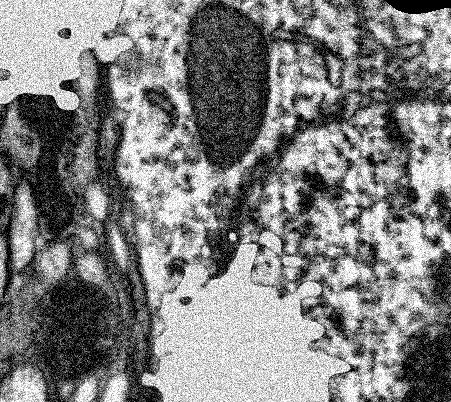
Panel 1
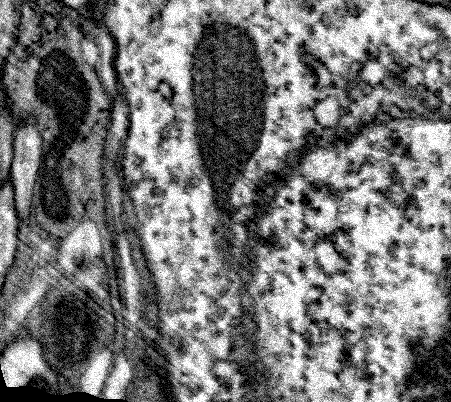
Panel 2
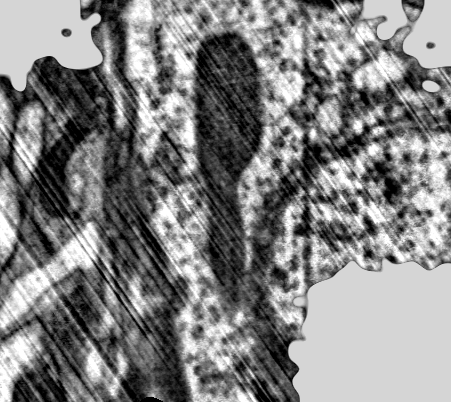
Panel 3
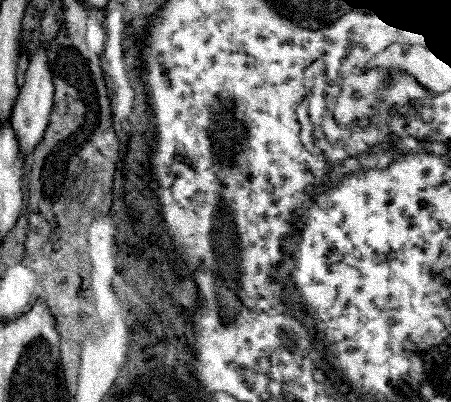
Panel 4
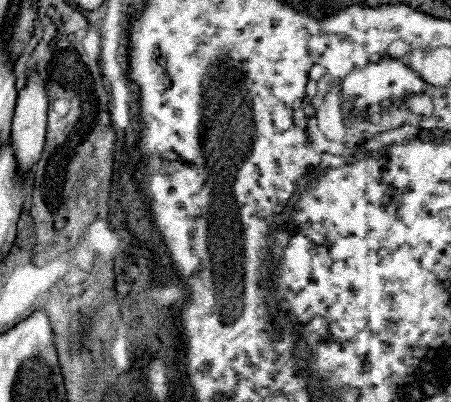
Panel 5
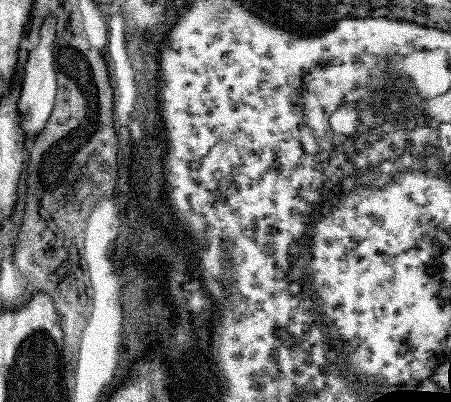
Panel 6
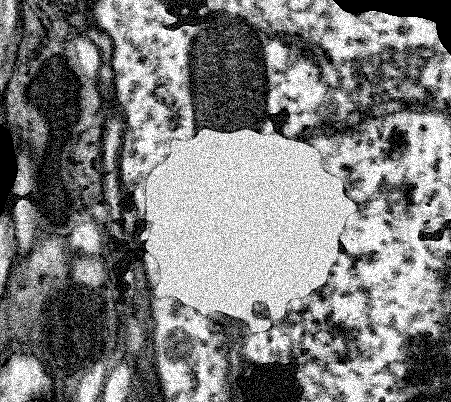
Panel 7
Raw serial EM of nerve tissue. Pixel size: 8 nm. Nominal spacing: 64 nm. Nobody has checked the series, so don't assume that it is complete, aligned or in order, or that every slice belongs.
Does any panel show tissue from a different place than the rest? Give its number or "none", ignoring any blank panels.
none

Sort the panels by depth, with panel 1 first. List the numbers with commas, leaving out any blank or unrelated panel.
1, 7, 2, 3, 5, 4, 6

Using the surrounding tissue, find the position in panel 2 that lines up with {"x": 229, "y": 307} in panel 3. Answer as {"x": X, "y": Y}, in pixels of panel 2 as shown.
{"x": 229, "y": 307}

